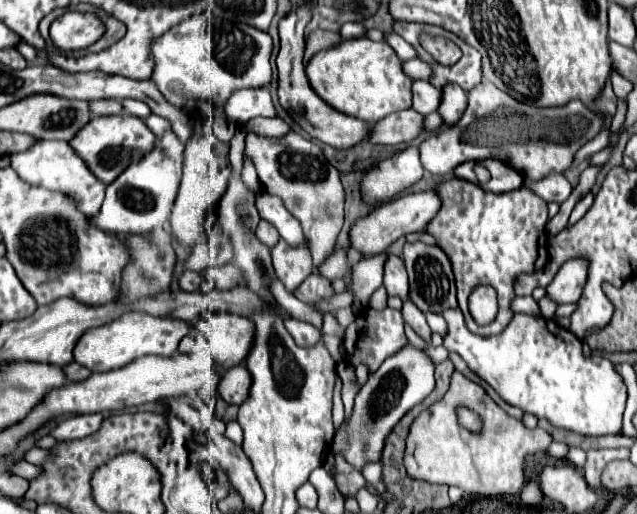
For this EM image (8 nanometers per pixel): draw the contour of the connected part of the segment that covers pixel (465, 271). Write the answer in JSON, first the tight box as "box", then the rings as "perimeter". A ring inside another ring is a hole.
{"box":[424,177,546,337],"perimeter":[[[458,177],[438,183],[434,191],[440,197],[440,211],[424,227],[424,233],[436,239],[436,245],[446,251],[452,263],[458,303],[468,329],[484,337],[498,335],[512,319],[510,301],[514,299],[514,279],[522,273],[532,273],[546,265],[546,201],[528,189],[516,189],[496,195],[480,189],[476,183],[468,183]],[[480,285],[490,285],[498,293],[498,315],[488,325],[478,325],[468,309],[468,297]]]}

